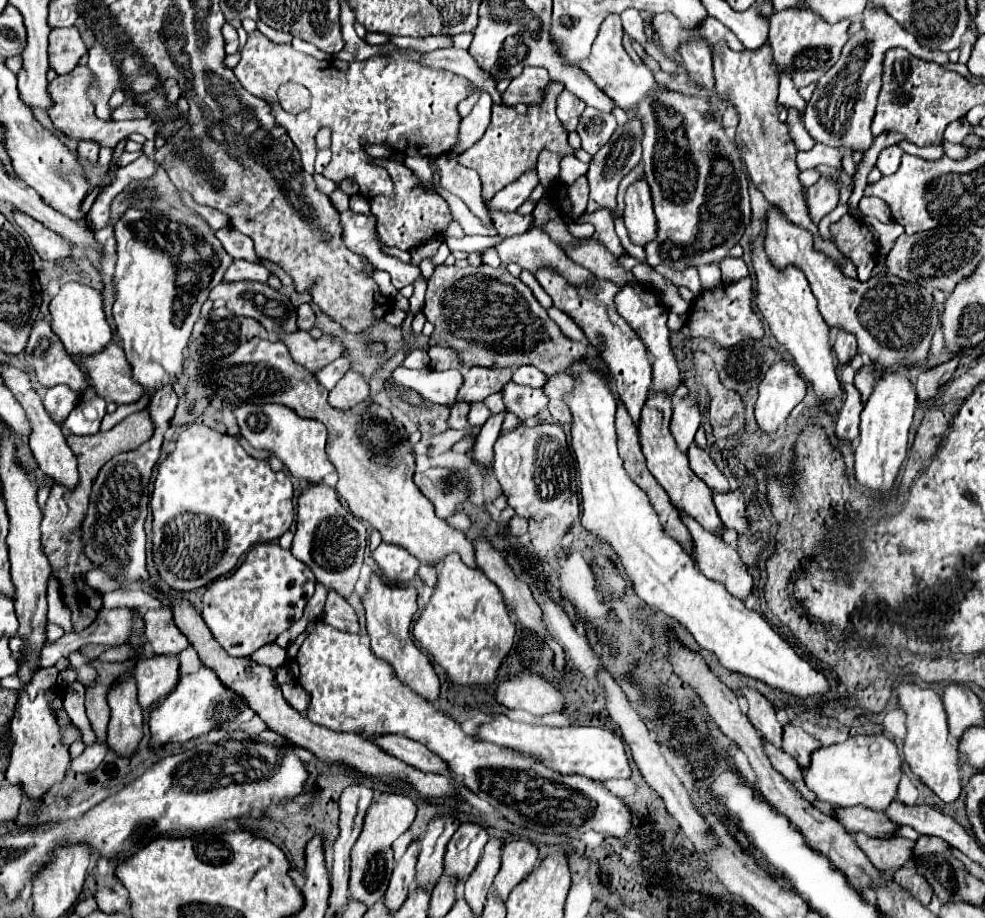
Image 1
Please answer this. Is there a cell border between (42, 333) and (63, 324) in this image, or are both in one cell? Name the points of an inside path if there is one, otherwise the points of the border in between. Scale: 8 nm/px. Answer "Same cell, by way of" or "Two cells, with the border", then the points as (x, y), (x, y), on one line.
Two cells, with the border (48, 316), (51, 319), (53, 330), (61, 339), (65, 350), (71, 355), (75, 364), (84, 372), (88, 381)

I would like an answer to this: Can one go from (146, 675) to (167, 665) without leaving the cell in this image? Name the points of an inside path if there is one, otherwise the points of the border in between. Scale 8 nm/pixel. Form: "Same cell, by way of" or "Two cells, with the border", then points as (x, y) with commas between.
Same cell, by way of (147, 681)

